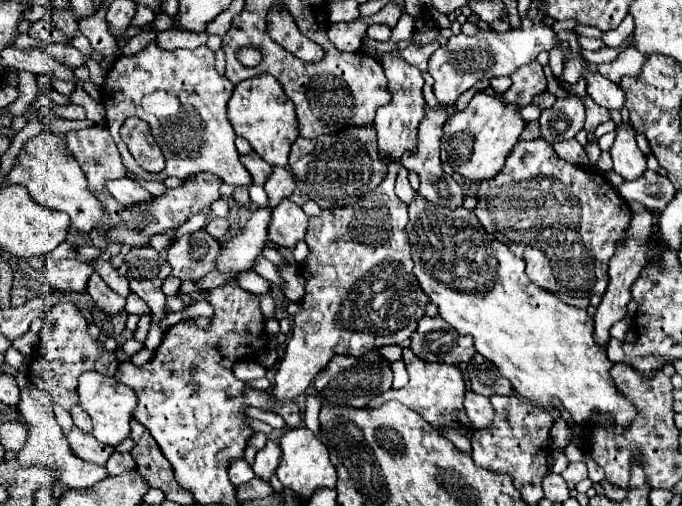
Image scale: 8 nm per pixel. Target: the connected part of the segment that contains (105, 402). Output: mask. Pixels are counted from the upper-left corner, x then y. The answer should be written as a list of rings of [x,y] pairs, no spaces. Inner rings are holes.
[[[89,371],[89,373],[83,373],[79,377],[79,401],[83,405],[83,409],[89,413],[91,421],[93,421],[93,437],[103,443],[103,445],[109,445],[109,447],[117,447],[125,437],[129,437],[129,423],[133,419],[133,413],[139,405],[139,399],[137,399],[137,393],[119,383],[115,377],[107,377],[107,375],[101,375],[101,373],[95,373],[95,371]]]

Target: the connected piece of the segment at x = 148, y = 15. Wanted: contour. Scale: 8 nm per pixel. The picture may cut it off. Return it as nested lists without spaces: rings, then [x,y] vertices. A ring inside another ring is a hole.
[[[137,5],[137,13],[135,13],[133,21],[131,21],[131,27],[145,27],[145,25],[149,25],[153,21],[155,21],[155,13],[145,5]]]

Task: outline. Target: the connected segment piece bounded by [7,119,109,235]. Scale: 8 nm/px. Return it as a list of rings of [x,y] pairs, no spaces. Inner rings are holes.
[[[49,119],[45,123],[43,133],[25,143],[23,147],[25,153],[21,153],[19,165],[11,169],[7,179],[9,183],[27,187],[31,199],[39,201],[41,205],[67,213],[71,217],[71,225],[81,235],[89,235],[97,227],[97,221],[109,219],[109,213],[97,201],[97,197],[87,189],[87,179],[83,177],[83,171],[79,169],[79,165],[75,165],[75,161],[67,157],[67,151],[63,147],[63,135],[53,135],[47,125],[49,125]]]

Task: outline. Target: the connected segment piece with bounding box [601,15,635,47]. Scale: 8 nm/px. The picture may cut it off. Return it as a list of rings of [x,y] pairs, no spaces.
[[[627,15],[623,21],[621,21],[621,25],[617,27],[617,29],[613,29],[613,31],[607,31],[607,33],[603,33],[603,43],[605,43],[605,47],[619,47],[631,33],[633,33],[633,27],[635,27],[635,23],[633,23],[633,17],[631,15]]]

